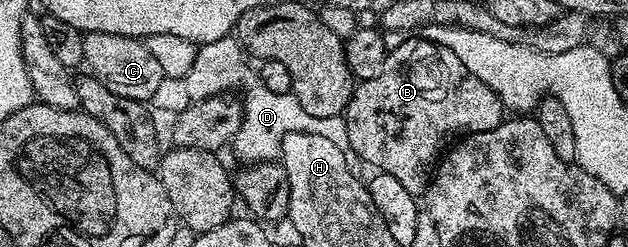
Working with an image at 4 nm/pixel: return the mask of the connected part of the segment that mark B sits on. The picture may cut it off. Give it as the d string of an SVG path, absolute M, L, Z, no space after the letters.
M404 39L395 49L387 52L388 67L380 75L355 84L354 93L346 105L344 120L348 127L348 143L352 143L352 151L360 155L362 162L369 168L371 165L371 170L392 175L392 179L397 179L418 199L427 192L427 174L439 160L438 148L441 147L442 140L453 133L469 135L495 129L504 120L504 106L502 100L487 85L480 83L476 75L462 66L460 59L456 59L456 55L448 51L448 47L433 45L431 41L421 39L410 40L414 39Z

